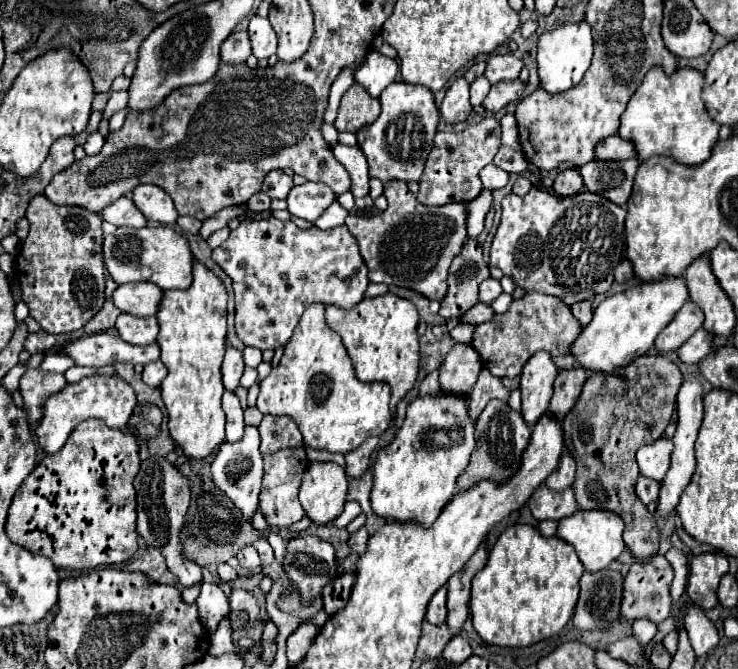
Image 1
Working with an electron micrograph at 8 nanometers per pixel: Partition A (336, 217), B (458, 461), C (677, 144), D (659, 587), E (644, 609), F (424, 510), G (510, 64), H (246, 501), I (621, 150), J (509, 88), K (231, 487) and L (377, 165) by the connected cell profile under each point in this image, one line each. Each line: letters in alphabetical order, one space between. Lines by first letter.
A
B F
C
D E
G
H K
I
J
L

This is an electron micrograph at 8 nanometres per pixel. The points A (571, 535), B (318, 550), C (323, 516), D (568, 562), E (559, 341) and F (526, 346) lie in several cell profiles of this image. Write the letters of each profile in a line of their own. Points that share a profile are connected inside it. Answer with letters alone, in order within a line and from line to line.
A
B
C
D
E F

